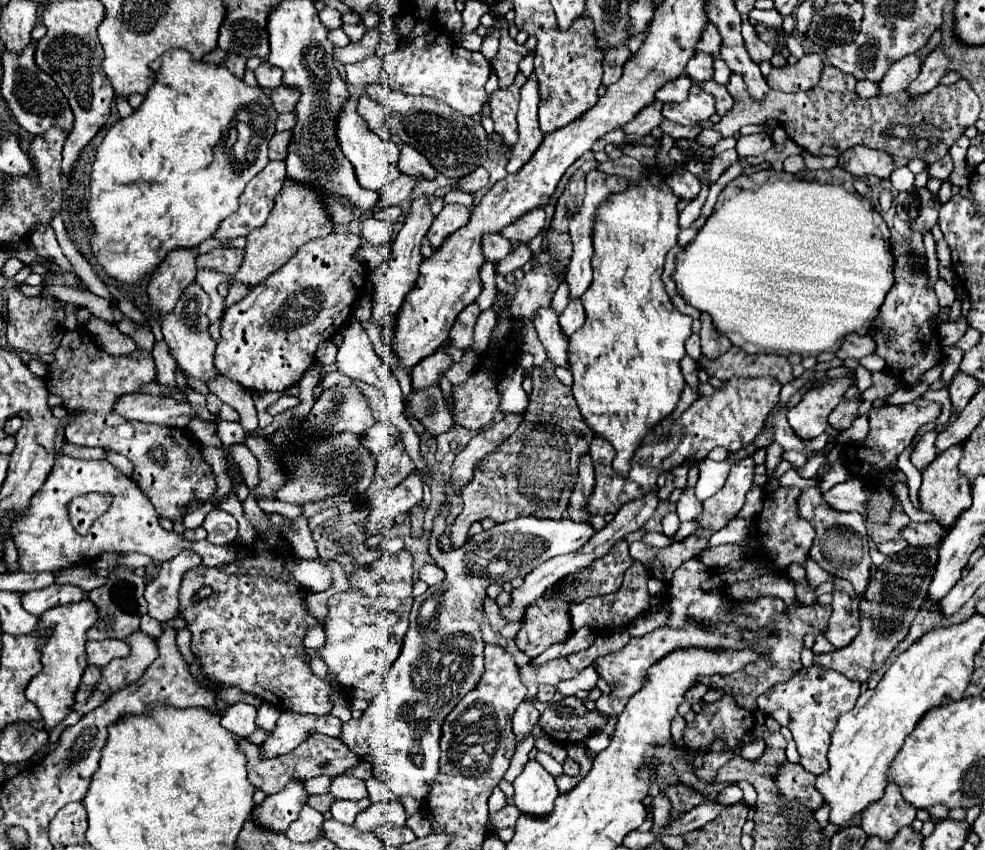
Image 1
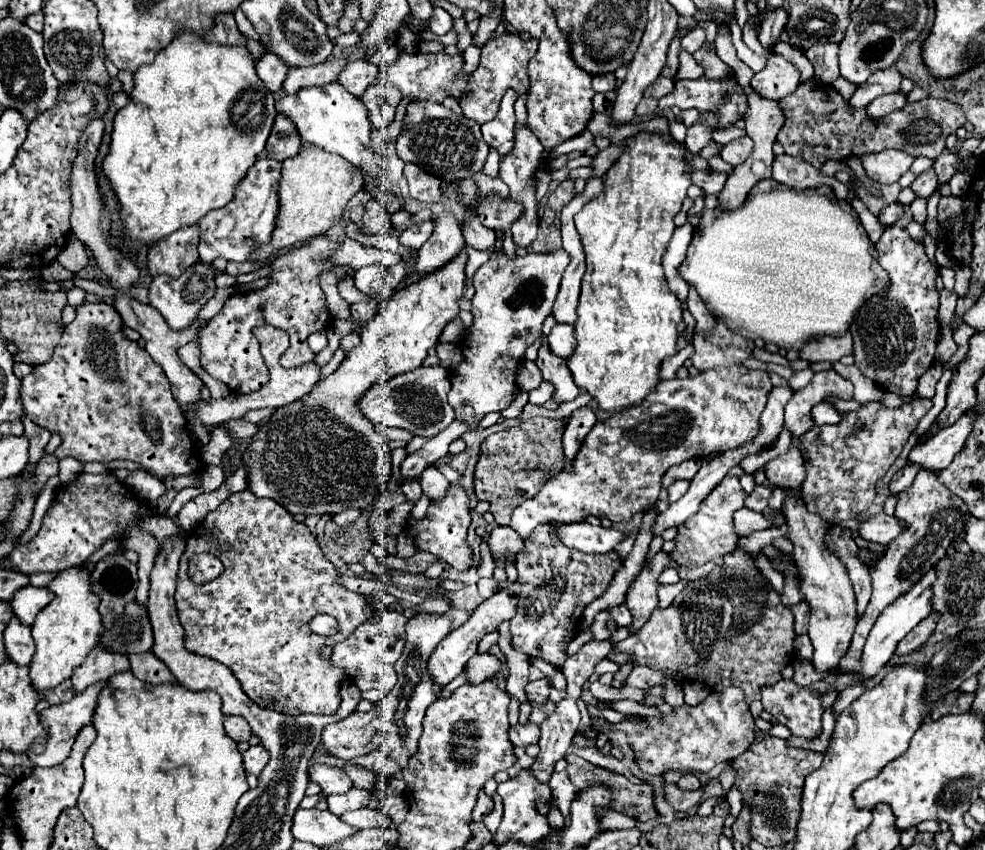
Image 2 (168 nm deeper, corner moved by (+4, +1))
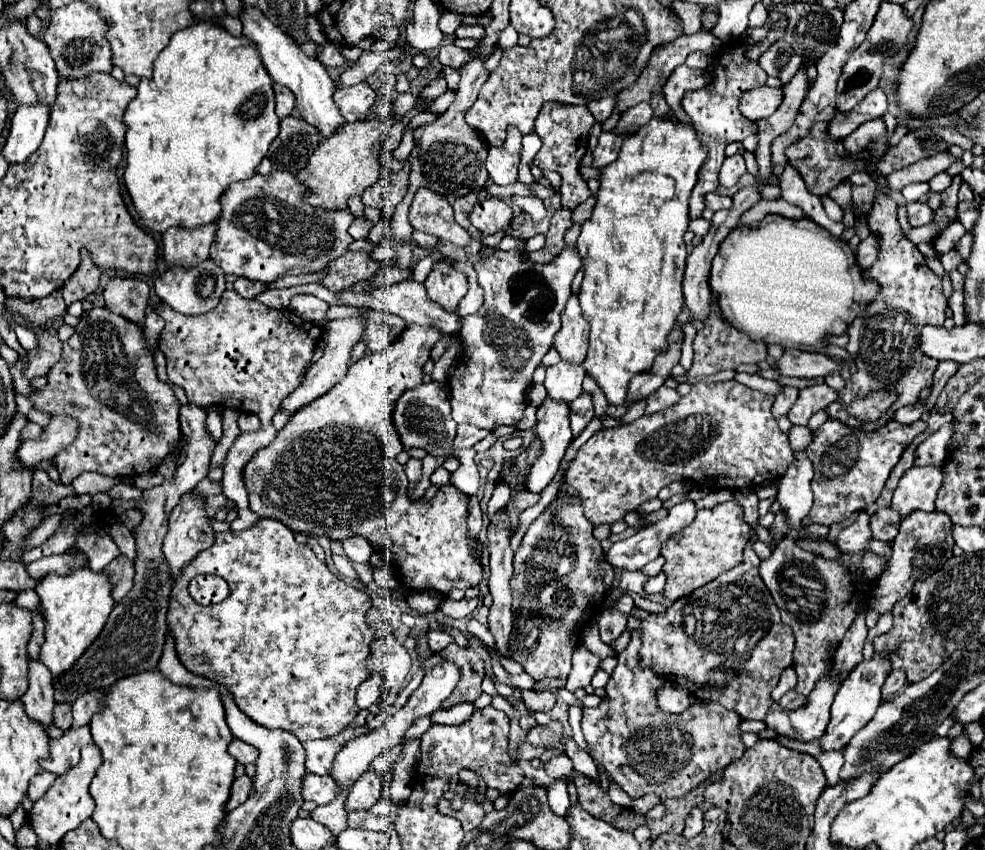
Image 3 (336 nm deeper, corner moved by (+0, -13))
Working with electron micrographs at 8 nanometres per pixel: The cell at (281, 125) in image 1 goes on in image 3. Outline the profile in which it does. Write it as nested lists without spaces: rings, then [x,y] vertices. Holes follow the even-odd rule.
[[[242,8],[240,20],[244,24],[244,36],[256,44],[260,60],[262,60],[264,68],[268,70],[270,78],[278,84],[288,86],[294,92],[296,110],[300,112],[302,120],[318,130],[320,140],[326,140],[334,132],[338,132],[346,124],[346,120],[342,118],[338,106],[332,100],[332,94],[336,88],[334,88],[334,82],[330,80],[326,68],[318,60],[310,60],[308,56],[304,56],[304,52],[298,50],[294,40],[290,40],[290,36],[286,36],[278,26],[272,26],[272,22],[266,20],[266,16],[262,16],[262,12],[256,12],[254,8]]]

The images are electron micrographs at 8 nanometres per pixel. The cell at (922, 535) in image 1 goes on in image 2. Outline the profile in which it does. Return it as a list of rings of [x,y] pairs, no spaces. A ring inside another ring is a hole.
[[[884,512],[864,518],[862,524],[856,528],[860,538],[864,538],[868,542],[874,542],[874,544],[882,544],[882,546],[886,546],[890,540],[894,540],[904,530],[906,528],[898,522],[898,518],[886,516]]]

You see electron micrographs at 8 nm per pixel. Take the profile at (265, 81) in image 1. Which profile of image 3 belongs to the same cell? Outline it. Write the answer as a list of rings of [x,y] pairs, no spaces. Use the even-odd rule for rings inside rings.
[[[274,84],[274,94],[276,94],[276,114],[280,118],[288,116],[294,108],[294,94],[286,86],[280,86],[280,84]]]

